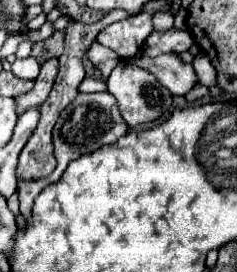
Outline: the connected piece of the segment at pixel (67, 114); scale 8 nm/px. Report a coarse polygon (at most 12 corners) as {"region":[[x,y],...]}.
{"region":[[78,94],[56,120],[56,170],[20,182],[20,212],[82,154],[128,132],[116,98]]}

